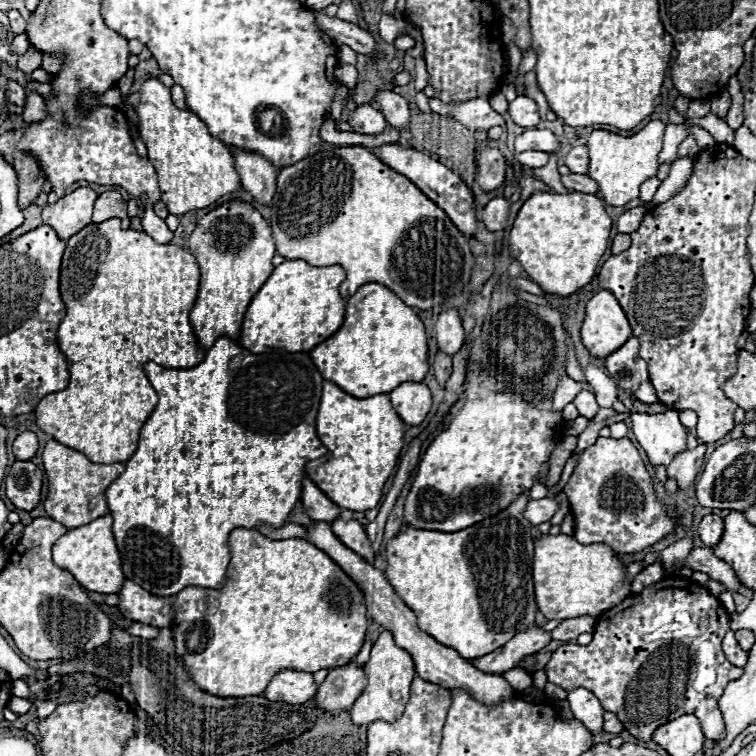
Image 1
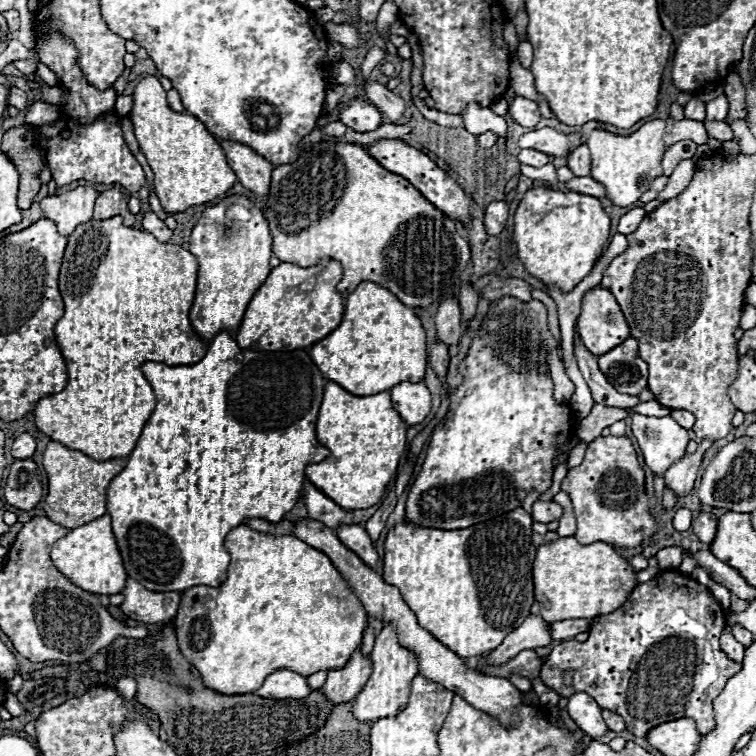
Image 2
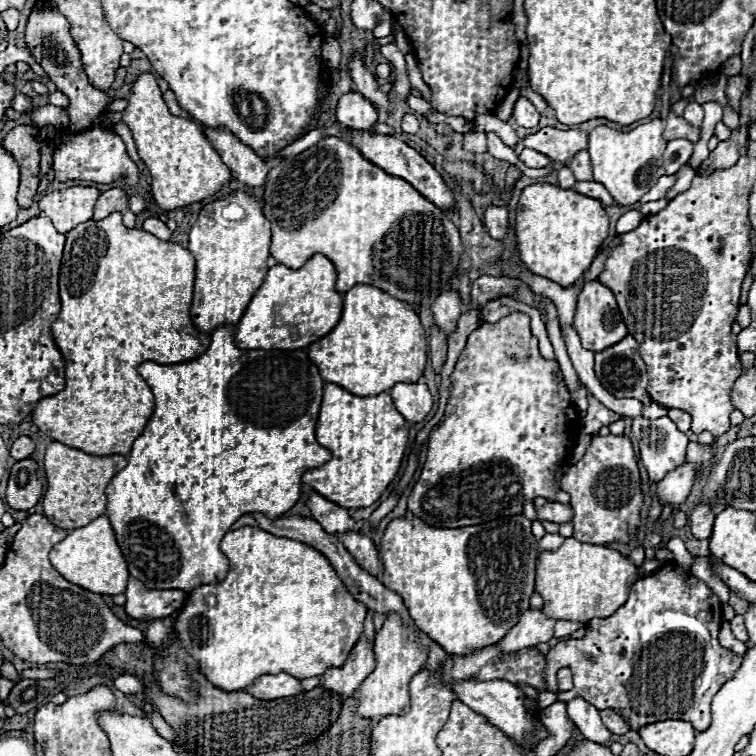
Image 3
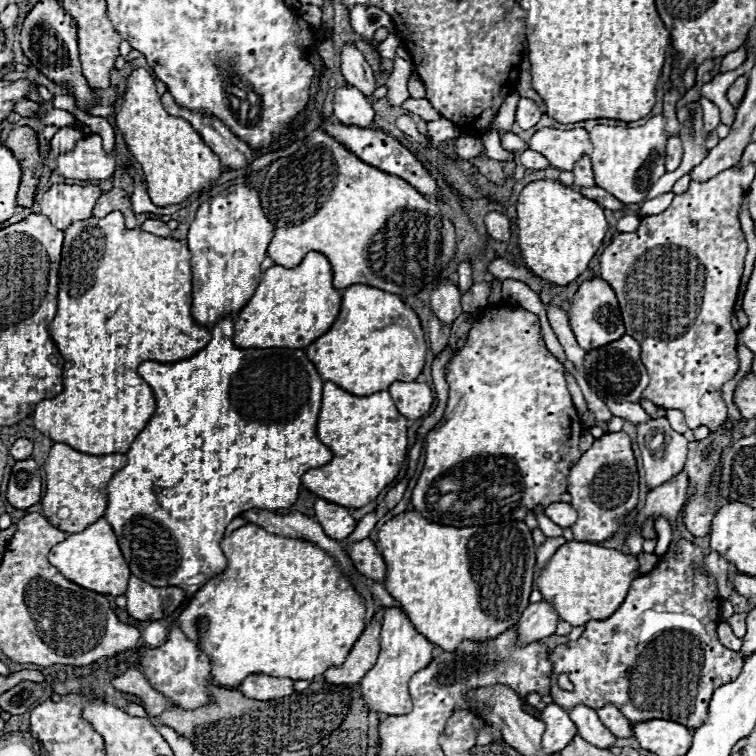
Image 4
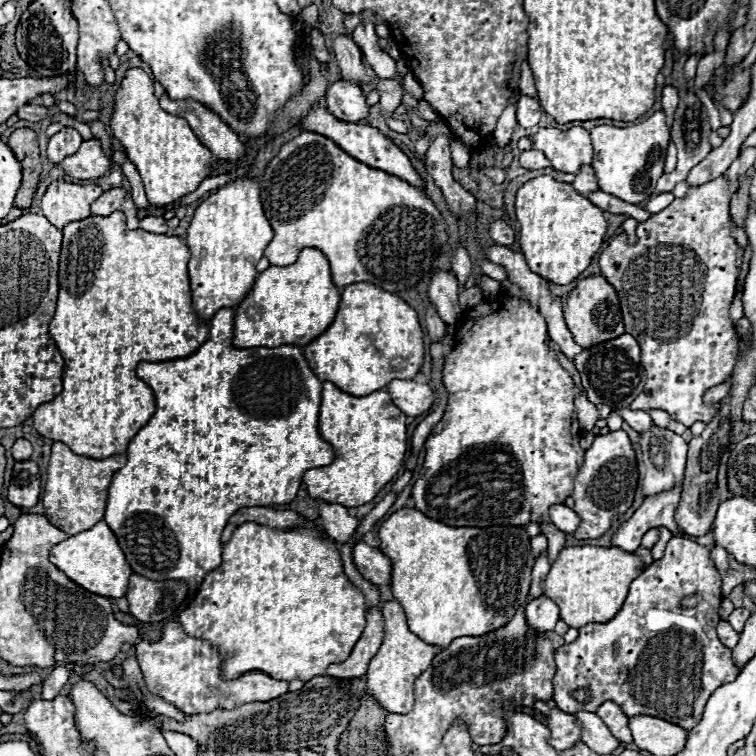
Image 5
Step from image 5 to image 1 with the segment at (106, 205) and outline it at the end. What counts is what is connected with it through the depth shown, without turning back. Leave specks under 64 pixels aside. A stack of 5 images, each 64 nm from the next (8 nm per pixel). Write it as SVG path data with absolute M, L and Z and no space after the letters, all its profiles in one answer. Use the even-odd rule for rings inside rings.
M116 190L100 194L96 204L94 204L94 216L92 216L94 224L102 224L102 222L106 222L110 218L120 218L122 228L130 226L130 218L126 214L126 202L122 200L120 192L116 192Z

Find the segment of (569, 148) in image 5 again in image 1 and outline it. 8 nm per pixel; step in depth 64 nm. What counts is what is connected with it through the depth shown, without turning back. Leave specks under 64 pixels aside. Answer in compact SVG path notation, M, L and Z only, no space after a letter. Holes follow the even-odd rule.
M530 128L516 136L514 140L514 150L516 152L526 152L526 150L538 150L538 152L556 152L558 150L558 140L550 130L538 130Z

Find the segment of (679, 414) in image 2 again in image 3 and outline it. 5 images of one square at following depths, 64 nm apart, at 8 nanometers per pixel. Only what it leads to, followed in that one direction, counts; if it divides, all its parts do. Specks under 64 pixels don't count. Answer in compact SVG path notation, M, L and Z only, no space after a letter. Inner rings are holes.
M670 408L668 410L668 418L676 422L676 426L682 430L682 432L688 432L690 430L690 422L692 422L692 416L684 410L678 410L678 408Z

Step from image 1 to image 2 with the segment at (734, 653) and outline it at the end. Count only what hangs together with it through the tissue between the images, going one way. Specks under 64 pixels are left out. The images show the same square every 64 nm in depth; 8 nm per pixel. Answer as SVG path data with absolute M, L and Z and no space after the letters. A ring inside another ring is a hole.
M726 626L726 630L722 632L722 636L720 636L720 646L722 646L722 650L728 654L730 660L734 660L734 662L742 662L742 660L744 660L744 650L746 650L746 648L744 648L740 642L734 640L730 626Z

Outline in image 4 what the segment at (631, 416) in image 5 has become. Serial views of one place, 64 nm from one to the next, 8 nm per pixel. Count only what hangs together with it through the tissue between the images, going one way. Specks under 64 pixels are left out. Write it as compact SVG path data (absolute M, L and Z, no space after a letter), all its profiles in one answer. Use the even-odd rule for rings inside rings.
M600 396L600 398L612 410L614 416L630 420L632 424L640 424L640 420L650 420L650 416L644 412L644 408L638 402L614 402L614 400L608 400L604 396Z

